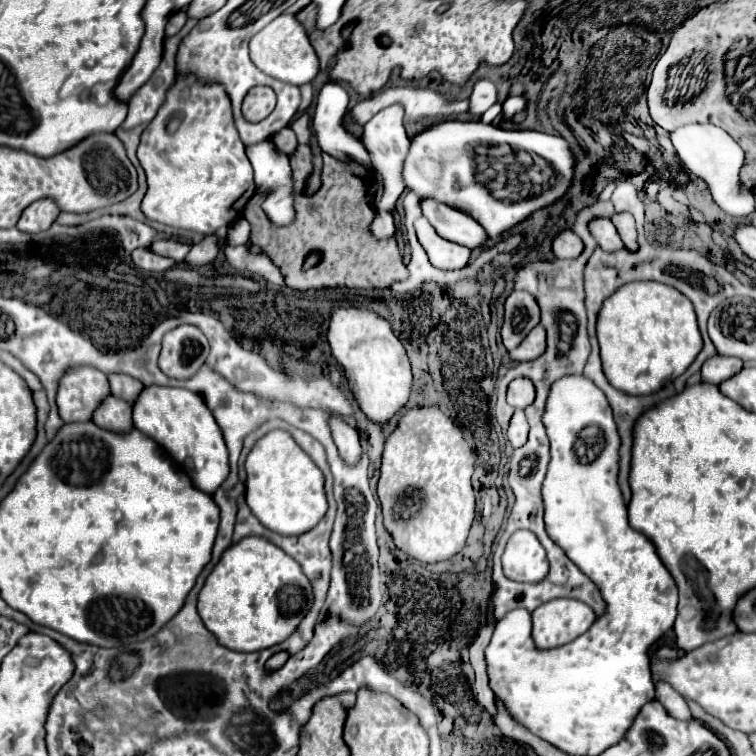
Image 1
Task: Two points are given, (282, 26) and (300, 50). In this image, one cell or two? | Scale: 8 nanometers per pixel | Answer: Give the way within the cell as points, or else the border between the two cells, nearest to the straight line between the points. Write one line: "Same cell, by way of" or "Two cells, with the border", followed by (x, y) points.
Same cell, by way of (298, 29)

